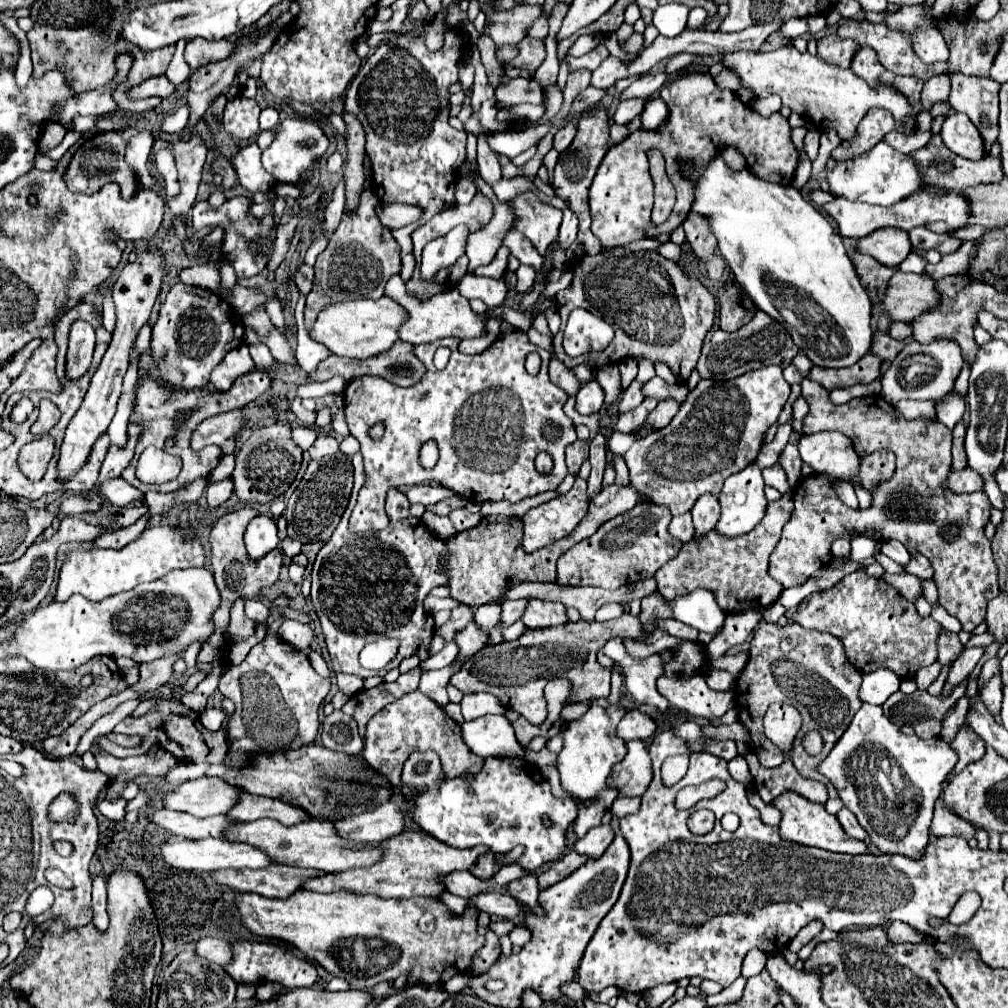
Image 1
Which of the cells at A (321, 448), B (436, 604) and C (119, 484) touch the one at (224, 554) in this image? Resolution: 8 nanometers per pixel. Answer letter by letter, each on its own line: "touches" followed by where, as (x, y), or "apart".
A: apart
B: apart
C: apart

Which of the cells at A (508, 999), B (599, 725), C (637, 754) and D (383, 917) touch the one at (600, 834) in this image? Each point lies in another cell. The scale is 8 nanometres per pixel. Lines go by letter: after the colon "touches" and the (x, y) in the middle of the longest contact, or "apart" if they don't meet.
A: touches (604, 851)
B: touches (589, 830)
C: apart
D: apart

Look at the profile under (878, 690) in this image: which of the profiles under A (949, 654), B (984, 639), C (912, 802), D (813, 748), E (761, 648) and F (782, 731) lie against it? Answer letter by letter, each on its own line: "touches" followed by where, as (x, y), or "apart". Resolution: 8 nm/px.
A: apart
B: apart
C: touches (873, 704)
D: apart
E: touches (859, 688)
F: apart

